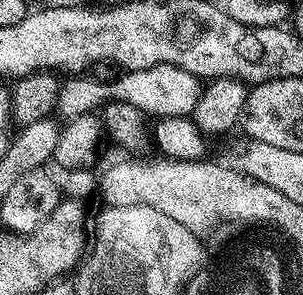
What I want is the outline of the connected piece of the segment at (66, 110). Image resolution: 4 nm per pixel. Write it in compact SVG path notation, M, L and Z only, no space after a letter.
M161 63L147 69L137 69L120 74L120 79L112 83L102 83L99 79L83 79L87 77L71 77L59 89L57 111L65 117L76 117L95 113L104 103L128 103L137 105L144 116L170 117L173 115L190 116L195 110L201 90L201 79L198 75L175 67L172 63Z

